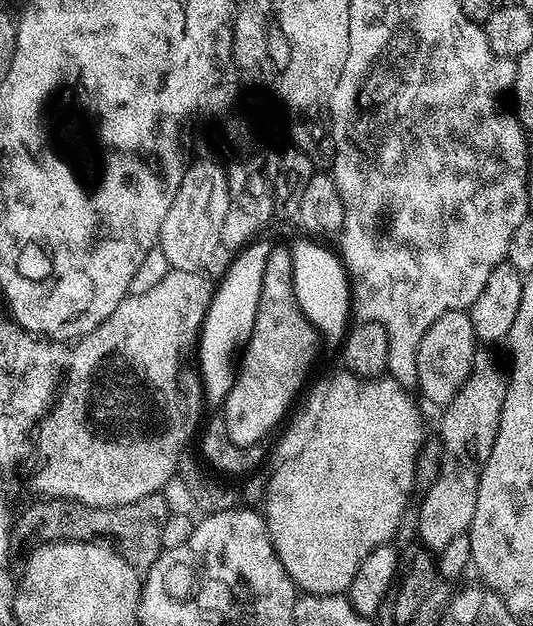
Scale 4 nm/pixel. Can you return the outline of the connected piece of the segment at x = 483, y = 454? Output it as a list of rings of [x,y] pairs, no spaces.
[[[486,347],[474,350],[468,379],[441,410],[442,426],[438,429],[438,437],[442,440],[442,473],[435,475],[418,509],[418,537],[430,551],[448,547],[448,542],[456,539],[456,535],[469,530],[472,515],[476,515],[480,475],[484,471],[484,463],[488,463],[488,455],[492,455],[492,443],[496,443],[507,383],[503,370],[502,373],[498,370],[490,353],[491,350]]]

